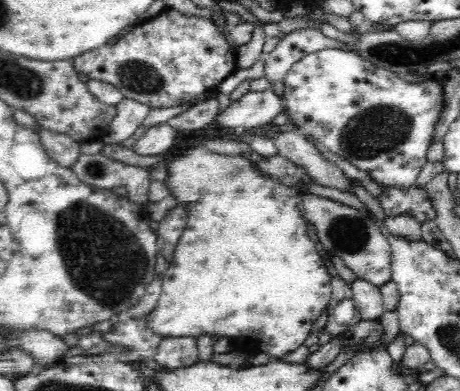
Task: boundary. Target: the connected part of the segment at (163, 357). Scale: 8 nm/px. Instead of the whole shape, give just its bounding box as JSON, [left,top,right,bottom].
[154,337,200,370]

